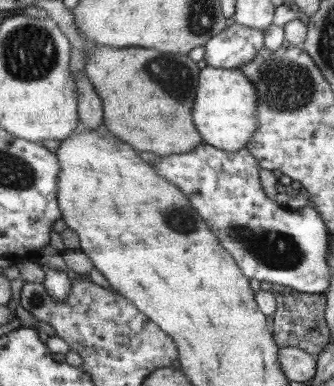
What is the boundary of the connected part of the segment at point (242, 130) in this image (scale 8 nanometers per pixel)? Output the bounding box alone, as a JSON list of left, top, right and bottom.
[192,66,259,153]

